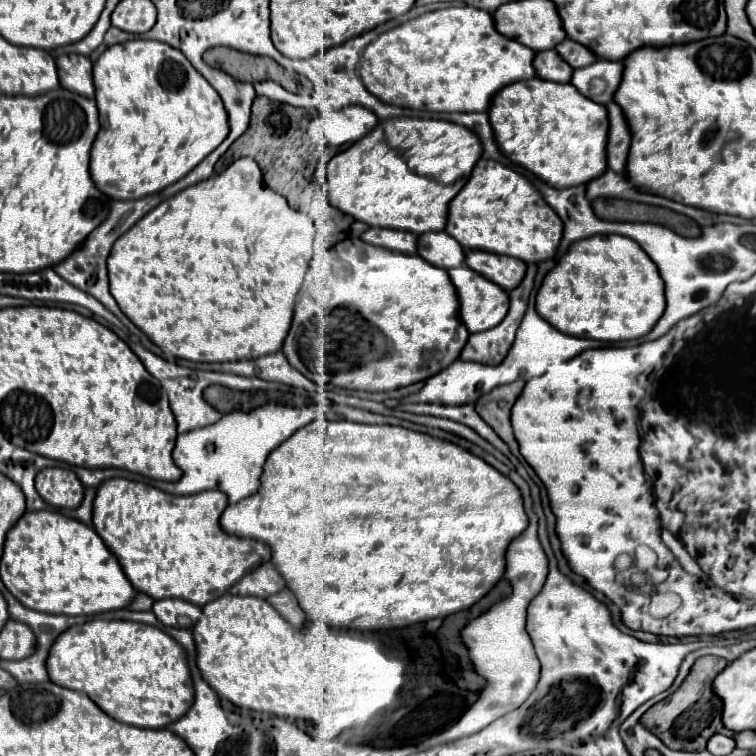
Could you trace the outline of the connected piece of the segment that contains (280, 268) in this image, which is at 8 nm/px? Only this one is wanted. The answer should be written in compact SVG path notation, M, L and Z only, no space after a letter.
M243 157L243 159L237 159L221 175L211 175L209 179L205 179L201 183L195 183L195 185L179 191L177 195L169 197L167 201L159 203L153 211L149 211L143 219L139 219L123 237L119 237L119 241L115 241L115 245L111 249L111 255L107 259L111 295L115 297L121 311L157 347L161 347L163 353L167 353L171 357L187 359L187 361L195 361L195 363L223 363L223 361L239 361L239 359L261 357L263 353L275 353L275 351L281 349L283 337L287 335L287 329L291 327L295 297L301 289L305 271L307 271L309 261L313 257L313 235L315 235L313 221L307 215L303 215L299 211L293 211L279 193L265 187L261 169L255 163L255 159Z

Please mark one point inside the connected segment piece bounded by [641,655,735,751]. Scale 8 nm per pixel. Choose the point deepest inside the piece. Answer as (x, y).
(685, 720)

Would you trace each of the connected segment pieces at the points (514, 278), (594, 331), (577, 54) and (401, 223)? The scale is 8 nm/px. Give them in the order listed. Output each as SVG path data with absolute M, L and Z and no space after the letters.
M469 251L465 263L477 273L483 273L483 277L487 277L489 281L495 281L505 291L515 289L527 269L525 261L487 251Z
M623 235L575 241L545 275L537 291L537 313L561 333L597 341L629 341L647 335L665 311L665 285L655 263Z
M563 39L563 41L555 47L555 51L557 51L559 57L563 57L573 69L587 67L587 65L591 65L591 63L597 61L595 53L591 53L587 47L579 45L579 43L571 41L571 39Z
M413 117L379 121L367 137L329 161L329 203L371 227L407 229L417 235L443 231L449 203L469 181L481 151L477 135L463 125Z

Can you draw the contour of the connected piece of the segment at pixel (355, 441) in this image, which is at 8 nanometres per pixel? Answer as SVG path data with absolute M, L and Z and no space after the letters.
M317 417L303 429L299 429L293 437L289 437L283 445L271 451L263 465L261 487L257 493L247 499L227 505L221 515L223 531L249 537L261 541L271 551L271 563L285 579L287 589L299 601L299 607L313 619L327 627L337 629L355 629L355 631L385 631L385 629L403 629L415 623L425 623L435 617L447 617L451 613L469 609L483 595L491 591L491 587L505 573L505 551L513 537L517 537L527 527L527 515L523 511L523 499L515 483L501 475L497 469L487 465L483 459L471 455L469 451L441 441L423 433L415 433L403 427L389 425L367 425L367 427L351 427L351 421L327 421L325 417Z

